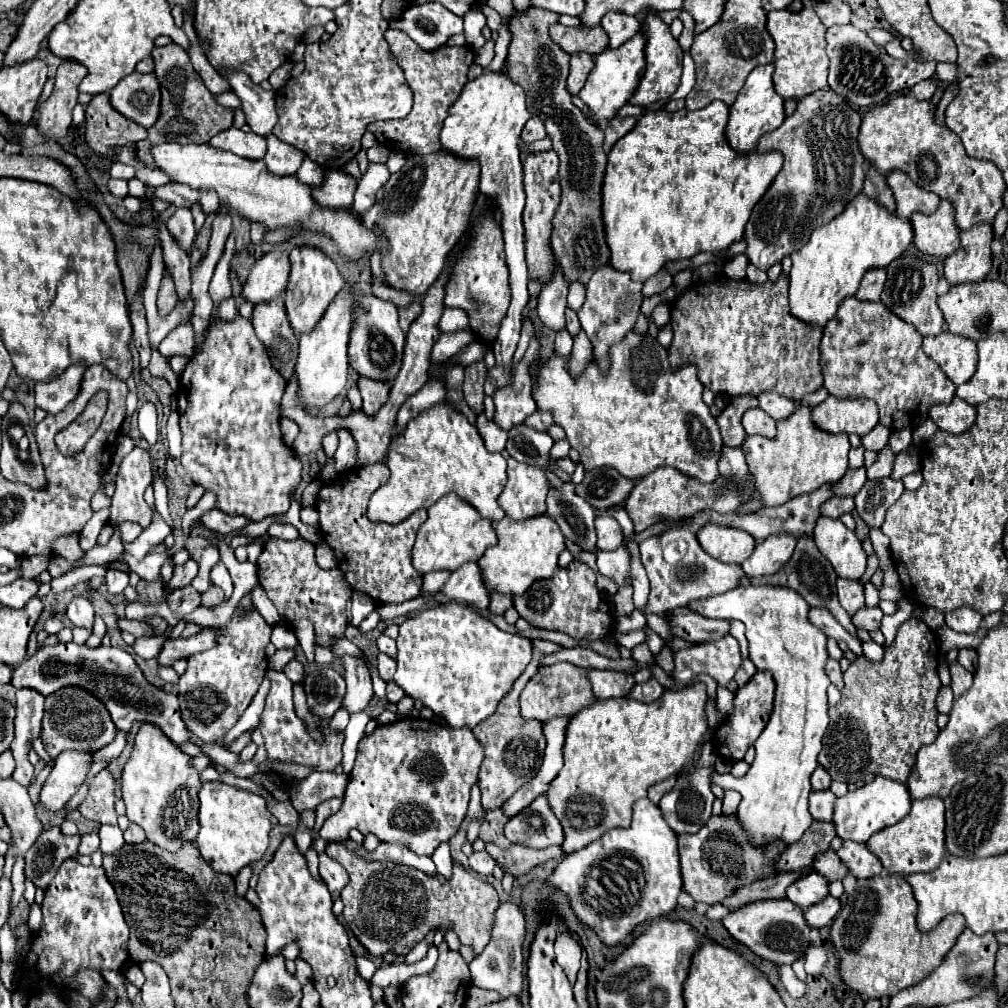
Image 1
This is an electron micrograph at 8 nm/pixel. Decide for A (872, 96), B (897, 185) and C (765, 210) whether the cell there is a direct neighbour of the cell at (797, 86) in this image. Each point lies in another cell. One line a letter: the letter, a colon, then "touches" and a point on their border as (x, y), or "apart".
A: touches (827, 56)
B: apart
C: touches (812, 93)

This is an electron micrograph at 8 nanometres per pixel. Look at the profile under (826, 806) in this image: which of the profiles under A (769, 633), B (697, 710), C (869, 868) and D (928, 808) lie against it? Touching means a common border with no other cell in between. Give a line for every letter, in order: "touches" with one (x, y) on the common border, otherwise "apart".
A: touches (808, 807)
B: apart
C: apart
D: apart

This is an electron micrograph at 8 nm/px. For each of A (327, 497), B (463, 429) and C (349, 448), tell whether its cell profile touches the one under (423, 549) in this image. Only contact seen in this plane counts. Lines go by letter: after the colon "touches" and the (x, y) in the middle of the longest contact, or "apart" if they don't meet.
A: touches (413, 545)
B: touches (465, 502)
C: apart

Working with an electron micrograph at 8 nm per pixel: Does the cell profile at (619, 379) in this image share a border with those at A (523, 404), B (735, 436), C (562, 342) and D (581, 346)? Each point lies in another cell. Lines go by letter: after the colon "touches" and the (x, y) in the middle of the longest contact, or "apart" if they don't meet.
A: touches (534, 387)
B: touches (719, 431)
C: touches (560, 356)
D: touches (580, 374)

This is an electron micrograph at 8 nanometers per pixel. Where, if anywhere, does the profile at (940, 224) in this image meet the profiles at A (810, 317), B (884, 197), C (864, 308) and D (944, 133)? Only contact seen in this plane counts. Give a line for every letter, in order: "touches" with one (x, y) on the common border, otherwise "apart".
A: touches (912, 229)
B: apart
C: apart
D: touches (953, 212)

